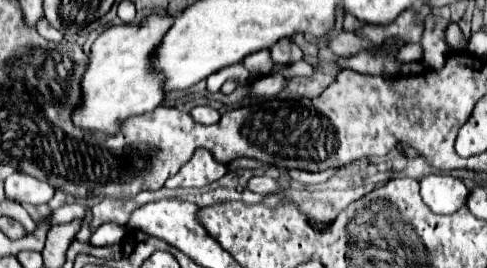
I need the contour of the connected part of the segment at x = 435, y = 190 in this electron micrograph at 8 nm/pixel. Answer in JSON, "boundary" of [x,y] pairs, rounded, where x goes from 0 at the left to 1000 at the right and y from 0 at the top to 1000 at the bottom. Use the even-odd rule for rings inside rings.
{"boundary":[[[877,653],[864,668],[869,750],[901,802],[926,802],[959,765],[963,713],[947,668]]]}

